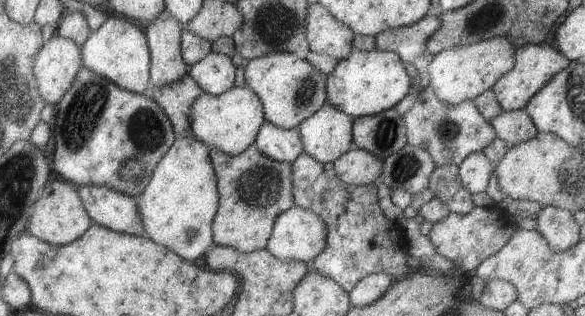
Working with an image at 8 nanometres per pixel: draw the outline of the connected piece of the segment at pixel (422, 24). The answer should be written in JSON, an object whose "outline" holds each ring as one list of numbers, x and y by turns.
{"outline":[[423,16,411,25,386,29,374,36,374,49,395,52,405,65,411,63,425,73,433,56,427,51,426,41,439,24,437,16]]}

